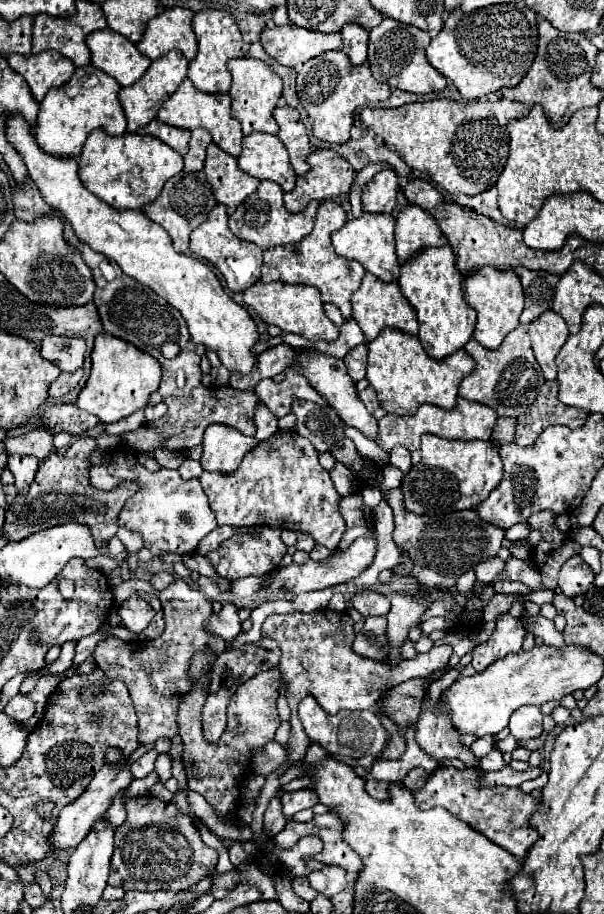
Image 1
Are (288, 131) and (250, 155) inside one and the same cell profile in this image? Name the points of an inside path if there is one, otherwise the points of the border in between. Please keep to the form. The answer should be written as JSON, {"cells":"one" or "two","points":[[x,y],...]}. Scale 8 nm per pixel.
{"cells":"two","points":[[277,135],[280,141],[283,141],[283,144],[285,144],[291,166],[295,169],[298,176]]}

